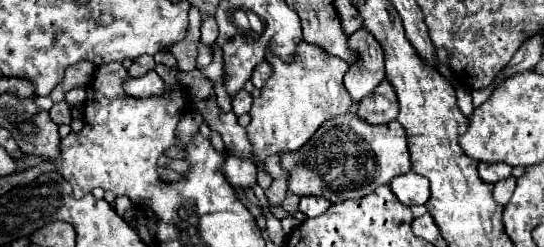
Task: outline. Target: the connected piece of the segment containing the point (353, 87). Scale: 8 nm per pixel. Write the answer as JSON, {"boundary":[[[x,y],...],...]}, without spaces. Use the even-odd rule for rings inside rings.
{"boundary":[[[360,29],[350,35],[350,45],[358,51],[360,61],[344,75],[344,87],[348,89],[354,103],[364,99],[384,79],[384,49],[366,31]]]}

